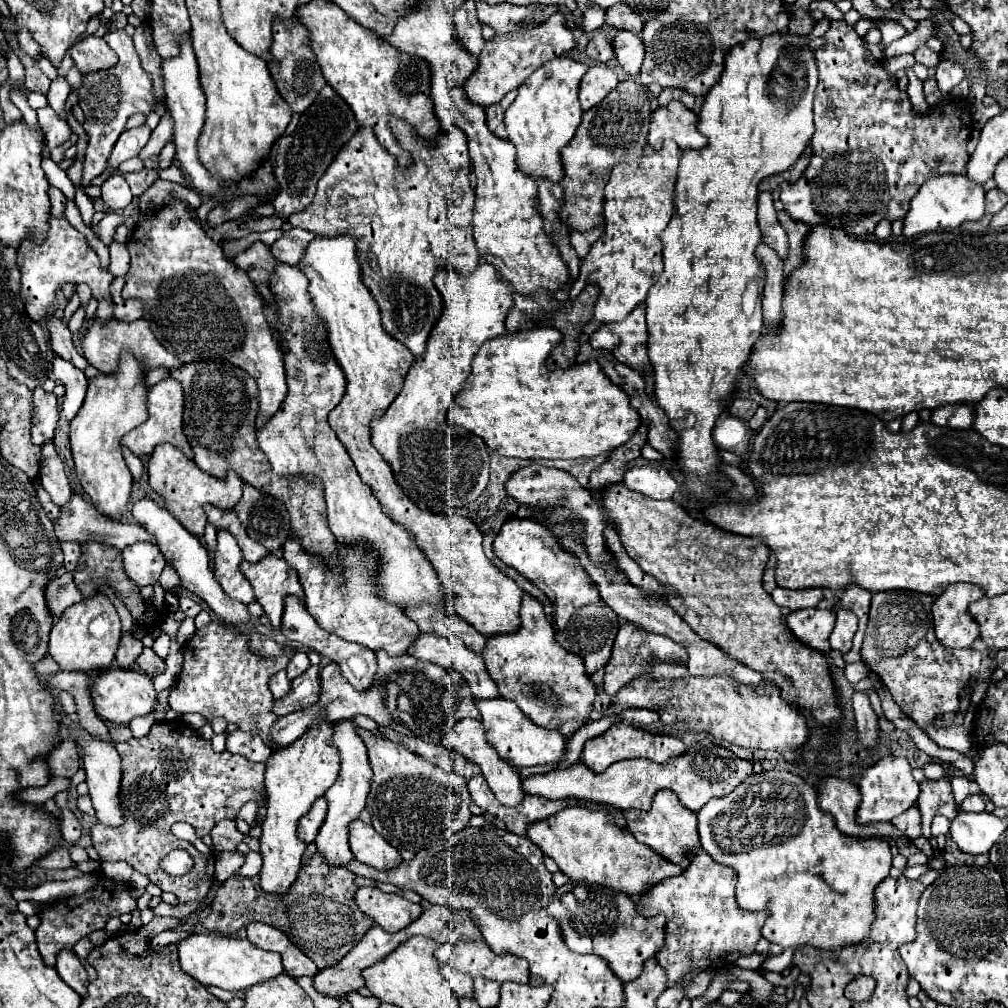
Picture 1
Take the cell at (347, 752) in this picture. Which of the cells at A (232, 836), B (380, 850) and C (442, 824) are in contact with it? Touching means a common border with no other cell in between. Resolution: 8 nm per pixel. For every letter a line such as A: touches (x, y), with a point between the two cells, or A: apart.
A: apart
B: touches (347, 838)
C: touches (368, 763)

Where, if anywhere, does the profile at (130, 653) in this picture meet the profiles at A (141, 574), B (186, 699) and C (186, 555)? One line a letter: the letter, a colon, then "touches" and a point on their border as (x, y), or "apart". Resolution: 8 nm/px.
A: apart
B: apart
C: apart

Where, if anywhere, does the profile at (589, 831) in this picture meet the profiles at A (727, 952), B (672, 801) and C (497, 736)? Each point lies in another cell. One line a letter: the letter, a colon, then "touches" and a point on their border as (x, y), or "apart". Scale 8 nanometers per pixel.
A: touches (657, 883)
B: touches (651, 848)
C: apart

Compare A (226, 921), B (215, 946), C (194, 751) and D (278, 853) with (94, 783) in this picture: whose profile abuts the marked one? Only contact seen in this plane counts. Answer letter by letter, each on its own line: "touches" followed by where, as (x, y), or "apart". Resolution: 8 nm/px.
A: apart
B: apart
C: touches (119, 794)
D: apart

